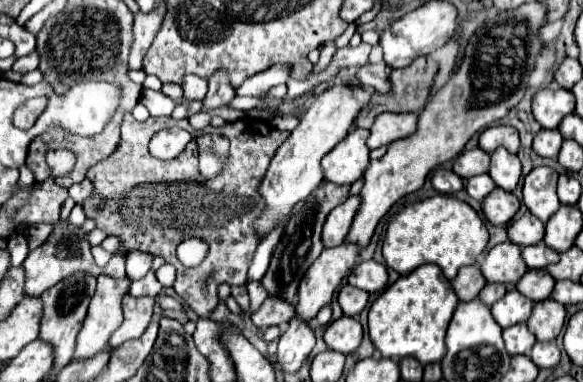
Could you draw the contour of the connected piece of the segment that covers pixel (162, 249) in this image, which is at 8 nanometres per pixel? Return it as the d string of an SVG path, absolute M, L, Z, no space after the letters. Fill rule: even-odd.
M125 114L121 140L115 152L87 170L95 192L105 196L107 202L99 204L99 200L93 198L83 202L83 206L87 216L97 220L97 228L121 240L123 254L141 250L153 256L163 256L173 264L177 268L177 280L173 284L175 292L203 318L217 308L217 288L221 284L247 284L247 270L259 244L253 220L265 212L265 200L261 200L257 188L261 186L261 176L265 176L265 168L269 168L273 152L277 152L277 148L289 138L289 132L275 130L269 122L257 118L243 118L225 124L217 132L231 142L229 164L217 178L203 180L199 174L199 146L195 140L191 140L177 158L167 162L149 154L147 144L151 136L157 130L175 124L173 118L149 116L145 122L137 122L131 114ZM191 236L203 238L209 244L209 254L197 268L185 268L175 254L175 248ZM205 278L209 280L207 286L203 286Z

